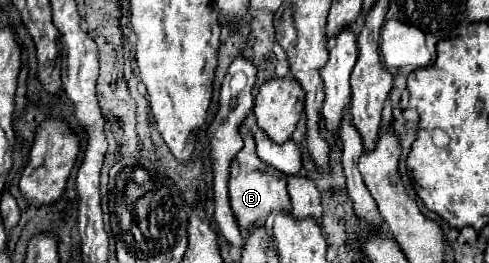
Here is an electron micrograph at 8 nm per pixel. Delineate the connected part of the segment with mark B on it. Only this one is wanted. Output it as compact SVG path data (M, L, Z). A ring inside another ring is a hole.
M241 126L241 136L245 146L237 152L237 156L231 162L231 176L229 176L229 198L231 198L231 210L239 222L239 228L243 232L249 232L255 224L263 222L273 210L277 212L291 212L291 202L287 194L287 176L283 172L277 172L275 168L263 164L259 156L255 154L255 140L253 134Z

